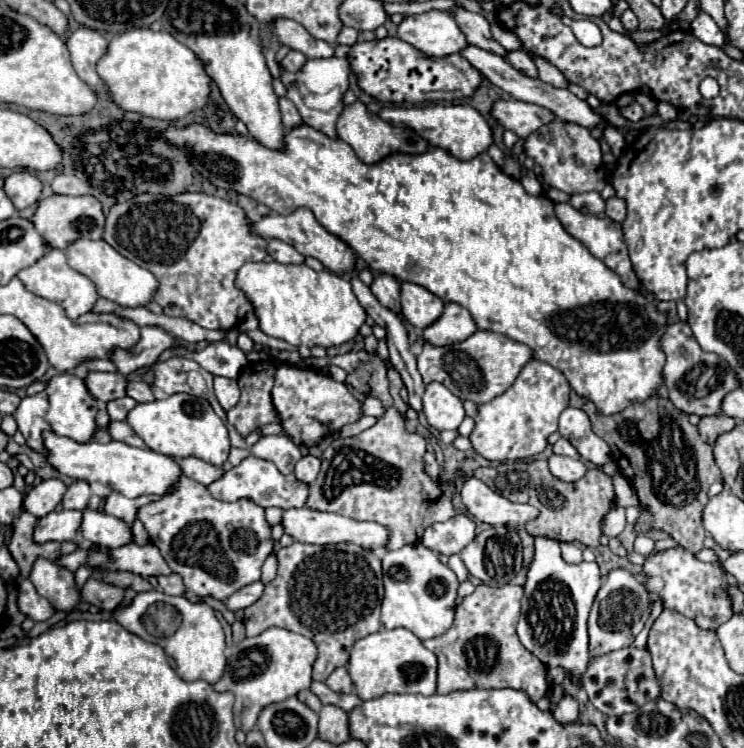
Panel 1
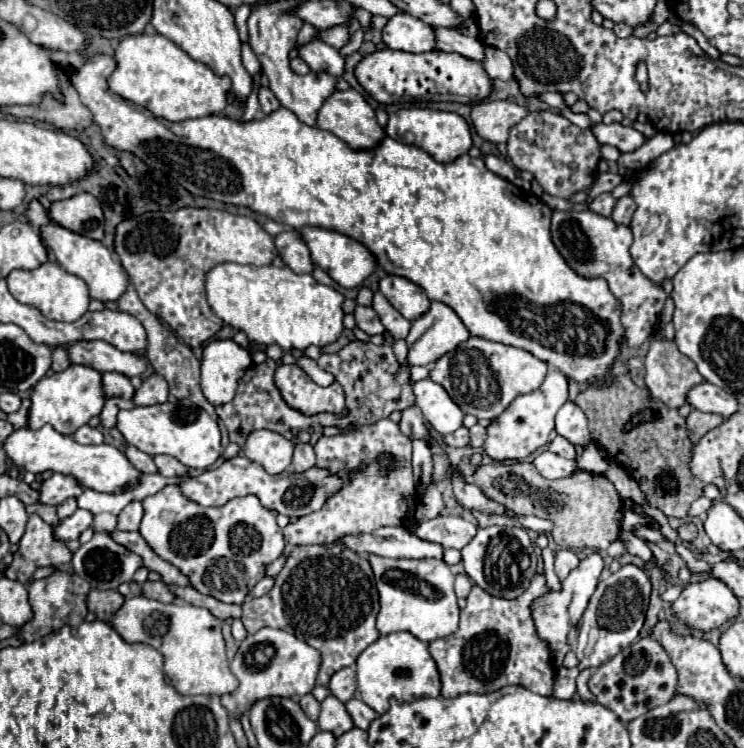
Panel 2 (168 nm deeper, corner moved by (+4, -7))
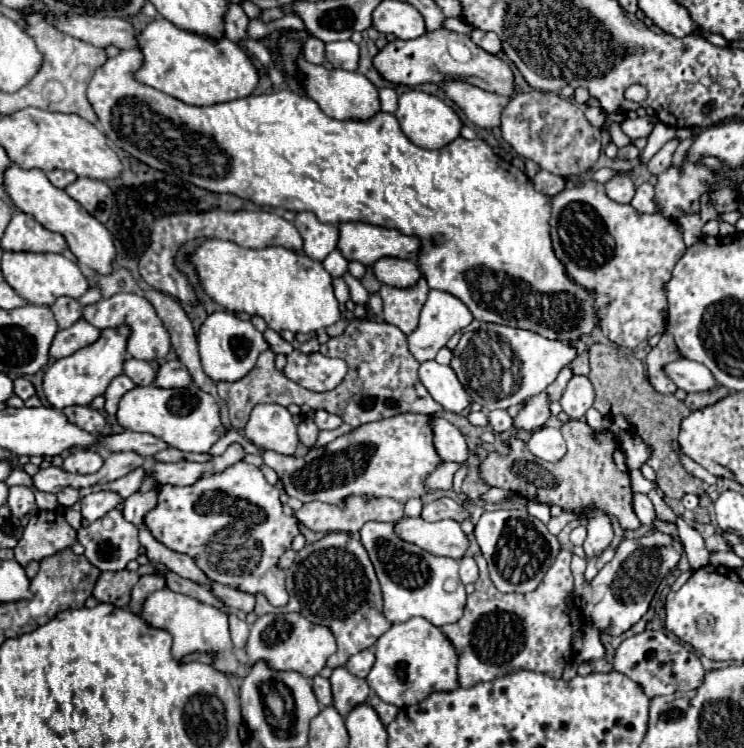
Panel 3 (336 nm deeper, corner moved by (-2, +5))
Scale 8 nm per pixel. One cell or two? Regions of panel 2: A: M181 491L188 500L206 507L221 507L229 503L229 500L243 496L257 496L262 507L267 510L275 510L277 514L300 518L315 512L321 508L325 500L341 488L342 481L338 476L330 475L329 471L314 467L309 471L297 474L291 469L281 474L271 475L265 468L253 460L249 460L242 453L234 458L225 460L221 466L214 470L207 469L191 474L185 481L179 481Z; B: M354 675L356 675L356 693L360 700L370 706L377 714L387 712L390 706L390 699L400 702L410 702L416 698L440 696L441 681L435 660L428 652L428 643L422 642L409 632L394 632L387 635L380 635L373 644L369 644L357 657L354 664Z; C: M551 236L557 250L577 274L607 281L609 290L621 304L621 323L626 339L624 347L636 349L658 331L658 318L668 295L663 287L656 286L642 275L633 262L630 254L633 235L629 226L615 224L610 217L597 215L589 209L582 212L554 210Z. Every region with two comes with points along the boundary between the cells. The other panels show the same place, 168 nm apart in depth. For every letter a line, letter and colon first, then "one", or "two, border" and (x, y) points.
A: one
B: one
C: one

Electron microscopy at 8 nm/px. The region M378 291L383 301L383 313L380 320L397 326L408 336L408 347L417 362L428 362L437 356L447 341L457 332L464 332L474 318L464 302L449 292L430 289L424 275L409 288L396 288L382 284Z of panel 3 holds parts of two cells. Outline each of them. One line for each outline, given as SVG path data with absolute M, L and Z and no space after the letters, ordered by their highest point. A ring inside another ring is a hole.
M421 275L419 281L409 288L396 288L382 284L378 291L383 301L383 313L380 320L397 326L405 336L416 330L430 288L426 277Z
M430 289L427 301L422 308L419 324L413 333L408 337L408 347L411 355L417 362L428 362L437 356L447 341L457 332L464 332L469 328L469 324L474 318L464 302L461 302L457 296L452 296L449 292Z

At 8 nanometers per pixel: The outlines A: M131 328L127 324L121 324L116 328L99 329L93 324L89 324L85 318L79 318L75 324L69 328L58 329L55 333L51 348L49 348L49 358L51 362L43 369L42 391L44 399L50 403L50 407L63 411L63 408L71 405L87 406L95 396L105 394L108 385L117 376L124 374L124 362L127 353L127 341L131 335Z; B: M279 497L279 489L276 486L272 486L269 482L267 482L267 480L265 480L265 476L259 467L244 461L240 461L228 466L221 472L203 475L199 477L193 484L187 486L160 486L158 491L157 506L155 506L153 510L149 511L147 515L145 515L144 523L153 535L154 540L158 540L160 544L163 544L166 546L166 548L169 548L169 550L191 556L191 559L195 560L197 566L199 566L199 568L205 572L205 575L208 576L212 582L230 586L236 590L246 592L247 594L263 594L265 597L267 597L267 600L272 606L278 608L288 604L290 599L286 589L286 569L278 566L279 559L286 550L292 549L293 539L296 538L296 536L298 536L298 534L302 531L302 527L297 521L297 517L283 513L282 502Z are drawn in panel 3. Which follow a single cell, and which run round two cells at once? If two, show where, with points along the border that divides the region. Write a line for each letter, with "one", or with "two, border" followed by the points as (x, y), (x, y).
A: two, border (101, 329), (98, 337), (91, 343), (69, 355), (51, 361)
B: one

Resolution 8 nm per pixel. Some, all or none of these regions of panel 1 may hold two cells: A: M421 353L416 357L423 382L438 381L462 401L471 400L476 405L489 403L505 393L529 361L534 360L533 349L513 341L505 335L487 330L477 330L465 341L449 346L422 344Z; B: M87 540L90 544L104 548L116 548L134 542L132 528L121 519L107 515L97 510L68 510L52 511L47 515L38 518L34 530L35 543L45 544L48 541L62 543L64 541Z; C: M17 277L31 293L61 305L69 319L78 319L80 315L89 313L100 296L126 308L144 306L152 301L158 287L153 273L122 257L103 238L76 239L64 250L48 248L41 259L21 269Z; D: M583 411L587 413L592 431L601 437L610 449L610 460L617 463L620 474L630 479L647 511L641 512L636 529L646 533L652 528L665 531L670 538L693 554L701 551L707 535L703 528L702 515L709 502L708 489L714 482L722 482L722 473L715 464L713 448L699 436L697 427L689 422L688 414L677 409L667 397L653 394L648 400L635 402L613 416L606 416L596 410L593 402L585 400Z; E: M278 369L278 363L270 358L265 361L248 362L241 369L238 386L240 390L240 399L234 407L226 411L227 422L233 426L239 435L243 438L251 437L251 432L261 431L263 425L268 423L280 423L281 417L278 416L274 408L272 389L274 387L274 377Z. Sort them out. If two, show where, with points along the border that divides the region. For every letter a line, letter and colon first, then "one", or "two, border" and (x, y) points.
A: one
B: two, border (82, 510), (79, 526), (80, 538)
C: two, border (64, 250), (66, 261), (73, 268), (84, 274), (93, 283), (100, 295)
D: one
E: one

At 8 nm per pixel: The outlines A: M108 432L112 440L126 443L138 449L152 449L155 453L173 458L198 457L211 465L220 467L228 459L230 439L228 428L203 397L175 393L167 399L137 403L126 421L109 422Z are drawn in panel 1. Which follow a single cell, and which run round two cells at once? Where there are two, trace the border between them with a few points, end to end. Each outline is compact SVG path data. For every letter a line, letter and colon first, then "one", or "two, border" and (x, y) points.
A: two, border (125, 422), (137, 435), (148, 448)

